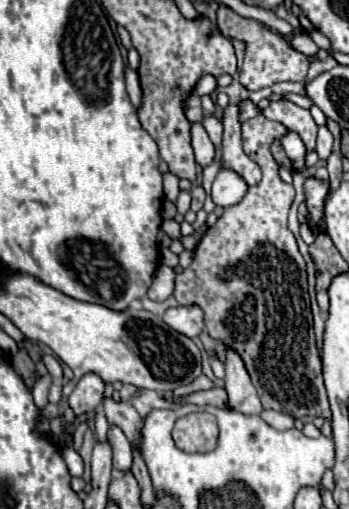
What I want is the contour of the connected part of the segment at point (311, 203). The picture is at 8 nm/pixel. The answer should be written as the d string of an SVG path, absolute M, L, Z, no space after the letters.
M307 176L303 190L305 190L305 204L307 204L307 210L309 210L309 220L315 224L315 230L327 232L325 202L327 202L329 192L331 192L329 180L319 180L315 176Z

